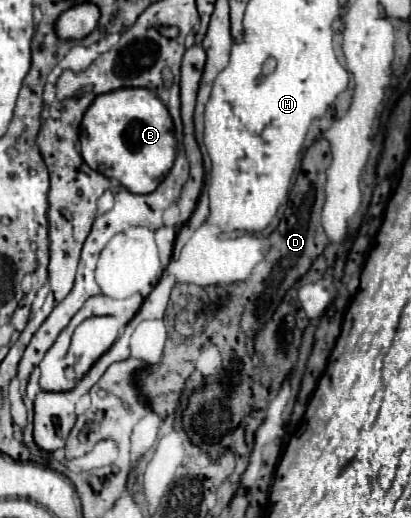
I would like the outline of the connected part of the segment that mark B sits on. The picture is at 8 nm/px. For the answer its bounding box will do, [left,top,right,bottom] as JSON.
[81,87,175,193]

